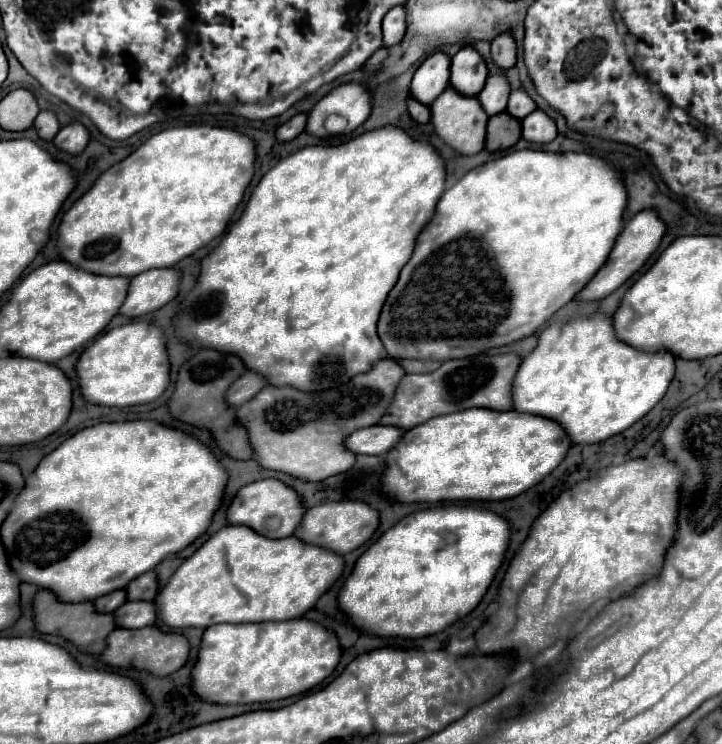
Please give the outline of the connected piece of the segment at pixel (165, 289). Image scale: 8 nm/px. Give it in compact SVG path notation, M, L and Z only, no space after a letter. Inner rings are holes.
M151 269L133 277L129 285L127 301L121 307L121 315L141 317L153 313L173 301L179 295L181 271L179 269Z

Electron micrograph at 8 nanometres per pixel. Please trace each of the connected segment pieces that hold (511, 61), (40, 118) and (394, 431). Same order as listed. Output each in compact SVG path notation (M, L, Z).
M509 31L497 35L491 41L491 55L499 67L503 67L503 69L513 67L517 63L517 41L515 41L515 37Z
M41 111L41 113L37 115L37 119L35 119L35 129L37 129L37 133L39 133L41 139L51 141L51 139L57 135L59 127L61 127L61 125L59 125L57 115L55 115L53 111Z
M371 425L365 429L353 431L345 445L353 453L365 453L365 455L385 455L389 453L397 443L399 437L403 437L403 429L391 427L391 425Z

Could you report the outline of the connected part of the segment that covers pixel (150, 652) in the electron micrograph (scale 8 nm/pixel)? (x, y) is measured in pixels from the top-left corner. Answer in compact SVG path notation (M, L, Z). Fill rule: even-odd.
M143 627L143 629L115 629L107 637L107 649L101 653L101 661L115 667L141 667L155 675L169 675L181 669L189 659L189 641L179 633L165 633L159 627Z

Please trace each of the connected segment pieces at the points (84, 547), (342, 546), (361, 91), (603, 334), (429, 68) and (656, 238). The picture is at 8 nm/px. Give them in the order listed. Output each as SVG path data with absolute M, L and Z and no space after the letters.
M147 419L97 423L93 427L85 427L85 429L77 431L67 441L63 441L55 451L51 451L47 457L41 459L41 463L37 465L33 475L27 479L23 493L15 499L15 505L1 527L1 541L5 545L11 567L19 573L19 577L23 581L29 581L29 583L55 591L61 601L97 599L115 589L125 589L129 585L129 581L133 581L141 573L155 569L169 553L177 553L177 551L185 549L187 545L191 545L197 537L201 537L221 507L227 481L229 481L227 469L221 465L221 461L215 457L215 453L191 433L163 425L159 421L147 421Z
M347 499L347 501L333 501L333 503L323 503L323 505L311 507L307 511L307 515L303 517L295 535L307 543L321 545L325 549L333 549L339 555L345 555L345 553L365 545L377 527L379 527L379 511L377 509L373 509L365 501Z
M357 81L343 83L343 85L335 87L329 95L325 95L313 107L313 113L309 111L307 133L325 137L323 123L331 113L343 115L349 121L347 133L351 133L353 129L357 129L361 123L367 121L367 117L371 115L371 103L373 103L373 93L367 87L363 87Z
M595 311L591 315L577 315L573 319L567 319L567 321L557 321L557 323L551 323L545 331L539 333L539 343L537 347L525 357L525 361L521 363L521 369L519 373L515 375L515 383L513 383L513 399L515 399L515 411L521 411L521 413L533 413L533 415L541 415L541 417L549 417L553 421L557 421L573 439L573 443L599 443L611 435L617 435L621 431L625 431L627 427L631 427L635 421L639 421L643 415L647 415L665 395L669 383L673 381L675 377L675 357L671 355L671 351L643 351L643 349L635 349L633 345L621 341L613 329L613 313L601 313L601 311Z
M433 53L431 57L427 57L413 75L413 97L417 97L417 101L421 101L423 105L431 105L431 101L435 101L435 97L439 97L439 93L443 93L443 89L449 85L449 67L451 57L445 53Z
M643 209L639 211L621 231L607 263L603 265L603 269L591 279L591 283L577 295L577 299L587 299L587 301L593 301L593 299L603 299L607 297L609 293L613 293L617 287L621 287L633 273L637 273L645 263L647 259L659 249L661 245L661 239L667 231L667 225L665 221L659 217L659 211L657 209Z

